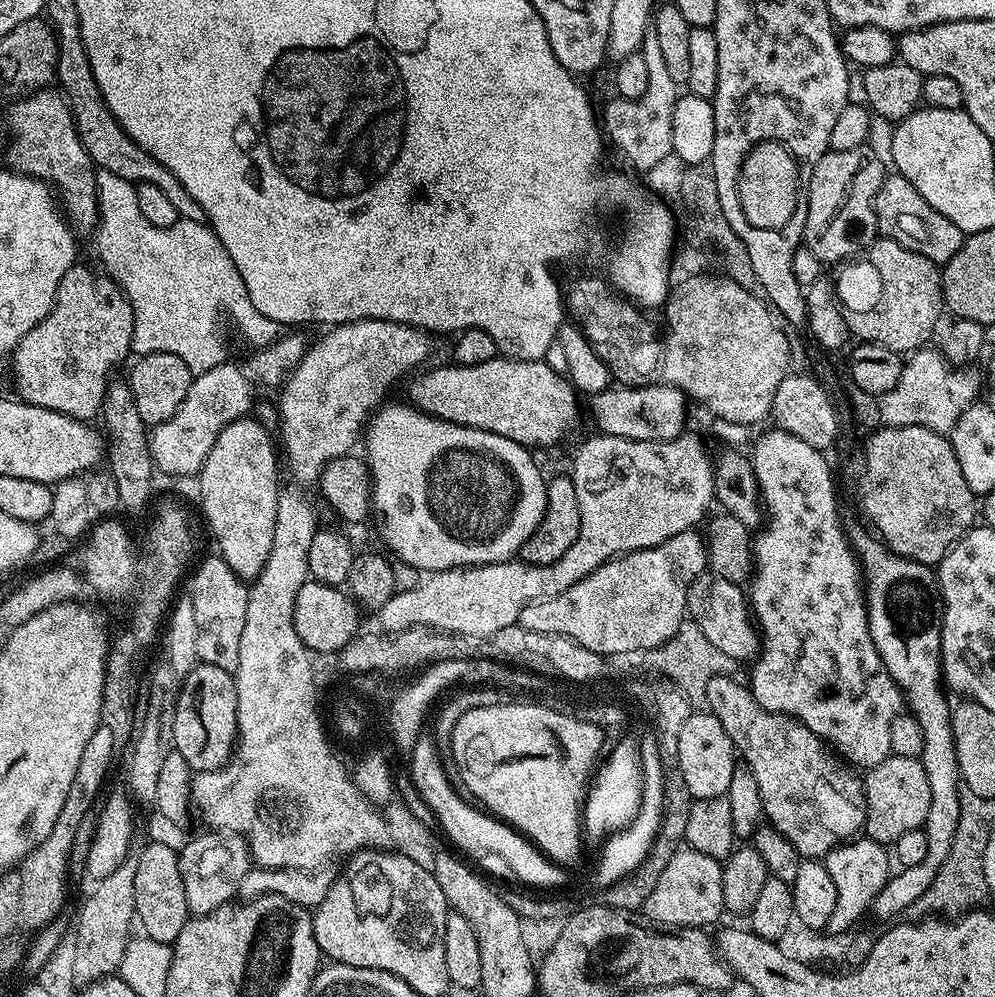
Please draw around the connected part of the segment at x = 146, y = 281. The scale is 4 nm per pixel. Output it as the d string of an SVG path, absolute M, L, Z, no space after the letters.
M105 168L97 169L96 193L100 208L96 228L98 252L108 278L119 284L134 310L132 348L137 355L175 354L186 362L187 368L194 376L225 363L229 357L222 328L222 310L225 306L240 327L243 336L252 344L251 347L268 347L280 339L283 325L259 313L254 302L250 301L238 268L234 266L233 259L210 224L198 218L179 217L172 226L156 226L142 213L135 184L131 180L119 178Z

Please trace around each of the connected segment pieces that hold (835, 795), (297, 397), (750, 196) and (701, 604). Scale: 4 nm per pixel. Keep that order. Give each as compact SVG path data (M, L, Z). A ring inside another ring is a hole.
M732 676L710 678L703 685L703 692L708 699L707 711L715 714L718 722L722 722L726 734L730 734L732 745L758 782L767 823L777 828L800 851L801 857L827 857L837 844L853 839L863 829L864 785L861 777L802 721L786 716L783 712L771 712L758 706L758 702L752 697L751 687L744 685L743 688Z
M355 320L329 327L316 345L309 347L298 367L282 385L278 403L278 429L284 434L282 452L288 455L288 468L300 484L315 485L320 471L339 456L349 455L357 447L370 419L370 413L385 399L388 387L403 372L416 367L428 356L429 333L409 324L389 320Z
M764 140L748 152L739 172L738 194L742 212L752 226L758 229L780 229L784 226L797 206L801 188L799 165L784 144Z
M715 574L702 575L690 586L687 611L702 634L710 638L710 646L718 646L731 660L751 661L759 653L761 635L750 611L749 597L741 585Z

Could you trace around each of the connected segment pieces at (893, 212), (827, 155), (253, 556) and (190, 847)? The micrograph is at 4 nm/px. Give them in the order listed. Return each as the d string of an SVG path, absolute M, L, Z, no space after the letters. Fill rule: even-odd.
M885 175L882 186L876 195L876 227L885 237L905 244L910 250L930 258L935 264L944 265L947 260L954 258L958 250L964 245L965 233L950 222L918 190L902 175Z
M872 146L855 148L854 150L831 150L824 153L824 157L812 167L812 173L806 177L806 195L808 197L808 209L806 210L806 226L804 227L803 243L825 265L835 265L852 257L852 248L840 248L842 244L838 238L826 238L828 218L834 214L834 204L838 204L838 198L850 198L852 186L856 176L868 166L877 164L882 159L880 152L875 152ZM808 188L808 189L807 189ZM836 260L836 261L835 261Z
M256 418L231 420L222 430L222 434L218 434L214 450L210 450L198 473L200 504L204 507L204 516L208 519L213 534L220 539L218 555L245 582L255 581L266 566L266 558L270 558L270 546L274 542L274 522L278 518L278 502L282 491L280 468L276 465L278 448L277 445L276 448L272 445L272 436L268 432L271 431Z
M208 830L205 836L186 841L179 854L182 886L186 886L186 902L192 916L205 916L229 903L239 893L242 878L246 878L254 864L244 837L215 830Z

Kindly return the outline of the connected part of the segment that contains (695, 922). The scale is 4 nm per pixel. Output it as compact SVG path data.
M687 846L677 848L666 862L658 882L647 889L642 912L654 924L669 928L707 929L725 911L722 898L722 864Z

